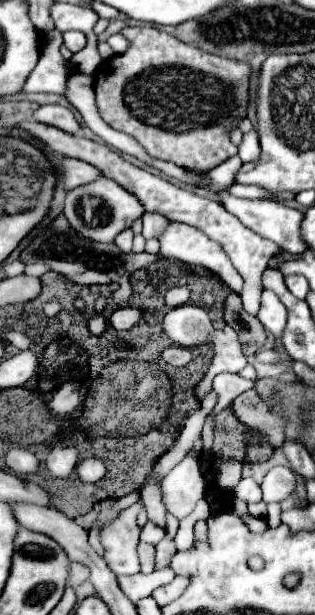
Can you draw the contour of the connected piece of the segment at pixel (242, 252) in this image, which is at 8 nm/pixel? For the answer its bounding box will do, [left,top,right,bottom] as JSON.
[17,123,281,315]

